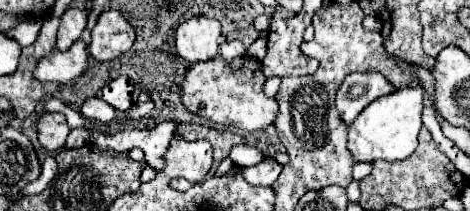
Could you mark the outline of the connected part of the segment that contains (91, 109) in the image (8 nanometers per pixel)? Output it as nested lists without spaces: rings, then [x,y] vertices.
[[[98,97],[86,99],[84,105],[80,107],[80,111],[82,111],[88,119],[102,121],[102,123],[110,123],[110,121],[116,121],[116,119],[118,119],[118,111],[116,111],[112,105],[108,105],[106,101],[98,99]]]

